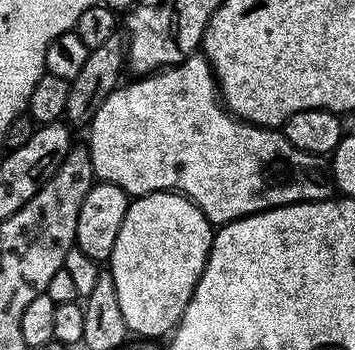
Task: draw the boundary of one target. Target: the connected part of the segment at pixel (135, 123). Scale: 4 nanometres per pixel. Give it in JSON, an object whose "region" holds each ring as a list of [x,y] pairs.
{"region":[[[194,55],[188,57],[187,60],[181,61],[178,65],[170,65],[158,72],[148,75],[138,76],[137,81],[122,84],[111,95],[107,95],[107,99],[103,99],[103,103],[99,107],[99,111],[95,111],[93,120],[87,126],[89,132],[89,141],[87,140],[87,148],[91,155],[91,163],[93,164],[93,175],[98,182],[106,181],[115,187],[119,187],[130,198],[145,197],[149,193],[163,193],[172,191],[174,193],[182,193],[189,200],[194,201],[203,211],[203,215],[209,220],[210,225],[220,227],[231,223],[240,217],[246,217],[252,213],[262,213],[264,209],[274,209],[280,205],[294,205],[300,201],[324,201],[332,198],[335,193],[332,176],[328,172],[321,170],[321,165],[316,156],[312,153],[304,153],[295,148],[287,138],[284,132],[278,131],[273,127],[262,127],[259,125],[250,125],[247,121],[239,121],[232,116],[228,109],[225,108],[217,87],[217,78],[213,75],[213,69],[209,66],[209,60],[203,55]]]}

